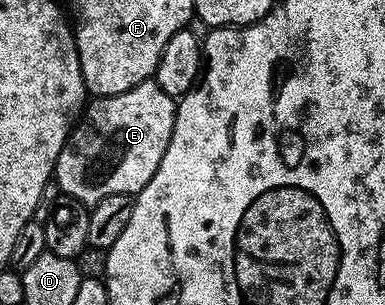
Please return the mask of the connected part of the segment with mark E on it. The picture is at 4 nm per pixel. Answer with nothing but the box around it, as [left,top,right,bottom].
[54,79,177,207]

